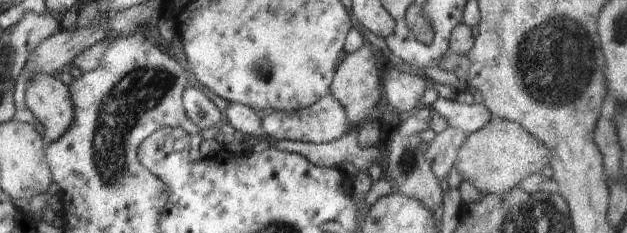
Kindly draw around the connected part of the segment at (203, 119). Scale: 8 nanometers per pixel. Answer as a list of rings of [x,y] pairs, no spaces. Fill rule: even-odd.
[[[189,85],[183,91],[183,106],[188,117],[201,130],[220,126],[225,121],[218,106],[204,92]]]

